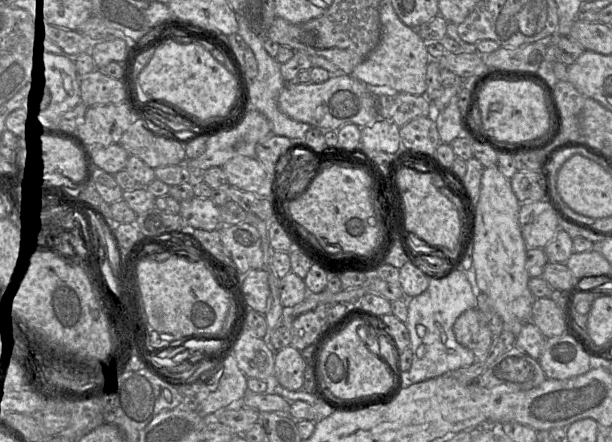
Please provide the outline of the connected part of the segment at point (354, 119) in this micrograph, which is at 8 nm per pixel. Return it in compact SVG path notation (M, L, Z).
M333 74L324 82L311 84L285 83L277 97L277 105L280 111L289 118L298 122L307 123L312 128L322 132L337 131L347 125L361 128L371 125L375 120L379 119L376 110L375 96L367 85L353 79L350 74Z

